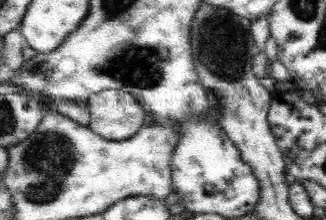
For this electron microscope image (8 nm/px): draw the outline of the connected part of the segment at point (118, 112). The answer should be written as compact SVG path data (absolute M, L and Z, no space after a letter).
M103 90L86 102L90 113L90 130L107 140L127 140L144 126L142 106L131 94L119 90Z

